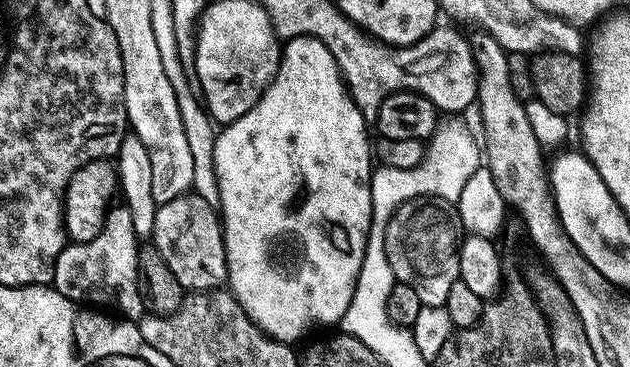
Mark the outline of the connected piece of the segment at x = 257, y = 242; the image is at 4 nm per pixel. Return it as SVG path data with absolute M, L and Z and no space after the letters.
M292 38L282 47L279 67L275 70L267 89L259 102L245 116L235 122L226 123L218 131L215 140L215 179L219 185L218 209L221 211L223 246L227 250L227 280L230 293L247 317L259 327L268 338L277 342L295 344L295 341L310 326L327 326L330 322L342 323L346 310L355 295L355 285L361 272L361 264L371 231L371 175L373 165L373 142L367 139L368 119L364 118L357 104L347 93L339 65L333 60L333 52L316 38Z

